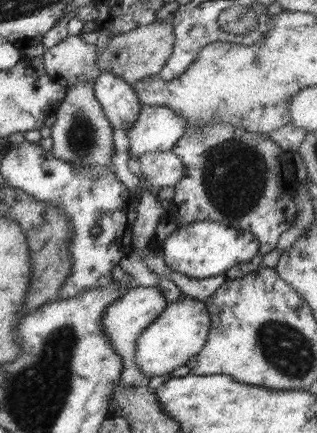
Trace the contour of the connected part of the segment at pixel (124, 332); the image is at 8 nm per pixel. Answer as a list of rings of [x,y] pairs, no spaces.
[[[135,286],[129,288],[122,296],[119,296],[114,304],[108,305],[108,310],[104,312],[102,329],[104,329],[104,333],[106,333],[106,337],[108,337],[110,345],[114,347],[116,354],[121,356],[122,376],[120,376],[120,382],[122,384],[129,387],[148,387],[150,383],[148,376],[134,362],[136,341],[138,341],[138,337],[142,335],[142,332],[149,324],[152,324],[166,310],[166,305],[168,305],[166,297],[159,288],[154,286]]]

